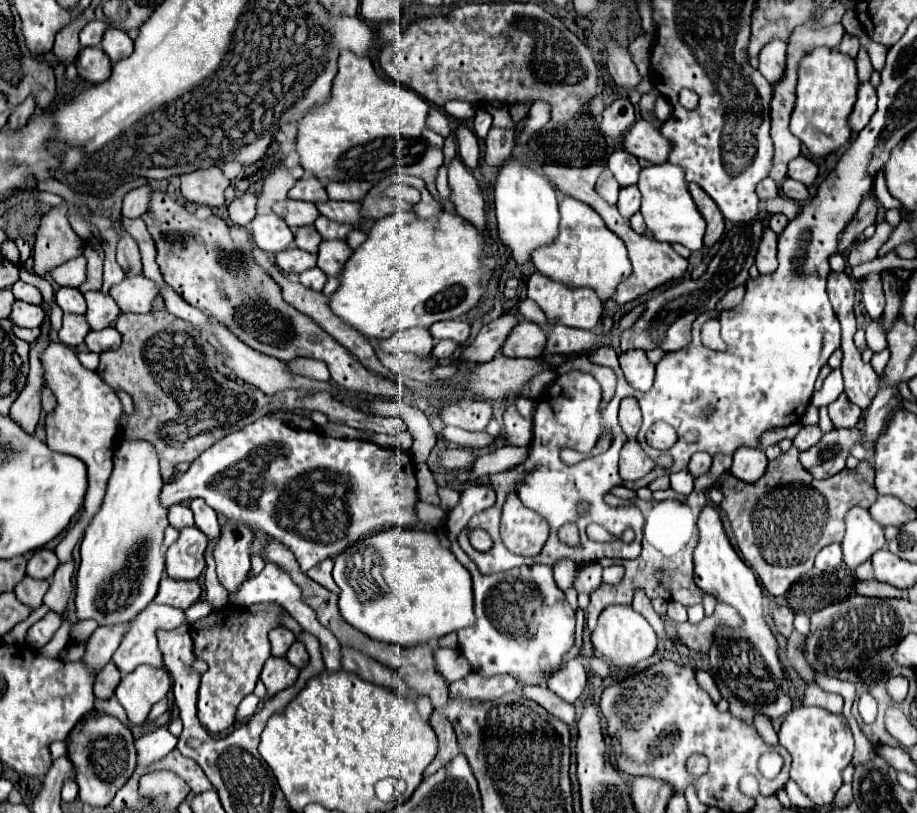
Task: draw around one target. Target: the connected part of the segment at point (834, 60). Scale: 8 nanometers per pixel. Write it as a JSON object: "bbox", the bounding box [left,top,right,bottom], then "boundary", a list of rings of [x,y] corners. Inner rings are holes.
{"bbox":[790,48,858,158],"boundary":[[[816,48],[812,50],[798,68],[796,106],[790,120],[790,130],[808,148],[814,158],[824,158],[836,152],[850,140],[848,116],[858,94],[858,76],[854,58],[842,54],[838,48]]]}

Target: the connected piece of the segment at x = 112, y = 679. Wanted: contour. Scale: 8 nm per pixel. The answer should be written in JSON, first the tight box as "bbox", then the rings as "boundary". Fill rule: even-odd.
{"bbox":[94,662,122,700],"boundary":[[[108,662],[108,664],[102,668],[102,672],[98,674],[96,682],[94,682],[94,696],[100,698],[100,700],[112,698],[116,686],[120,684],[120,678],[122,678],[120,670],[118,670],[112,662]]]}

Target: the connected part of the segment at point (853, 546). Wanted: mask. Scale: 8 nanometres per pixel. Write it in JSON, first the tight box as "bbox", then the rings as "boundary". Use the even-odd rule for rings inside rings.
{"bbox":[842,508,886,570],"boundary":[[[852,508],[846,514],[846,534],[842,540],[846,566],[850,570],[858,568],[884,546],[886,546],[884,528],[878,522],[874,522],[868,510]]]}

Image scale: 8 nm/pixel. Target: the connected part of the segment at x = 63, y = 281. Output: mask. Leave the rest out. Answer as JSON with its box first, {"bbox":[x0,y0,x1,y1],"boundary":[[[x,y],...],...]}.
{"bbox":[50,256,86,288],"boundary":[[[78,256],[74,260],[68,260],[64,264],[60,264],[58,268],[54,268],[50,272],[50,276],[54,278],[54,282],[58,282],[60,286],[70,286],[70,288],[78,288],[84,278],[86,278],[86,258]]]}

